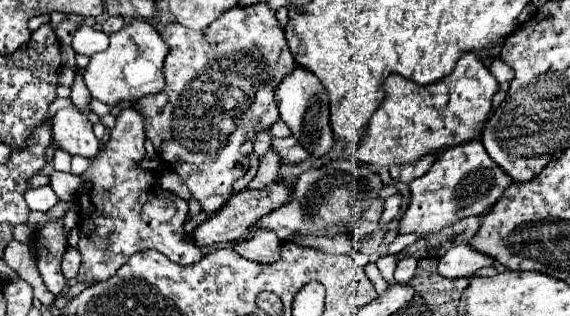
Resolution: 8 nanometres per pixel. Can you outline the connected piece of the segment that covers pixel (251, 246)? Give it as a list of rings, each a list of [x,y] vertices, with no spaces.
[[[256,230],[248,240],[238,242],[234,246],[234,250],[252,262],[260,262],[260,264],[272,264],[280,258],[280,248],[282,242],[278,240],[278,236],[272,230]]]

